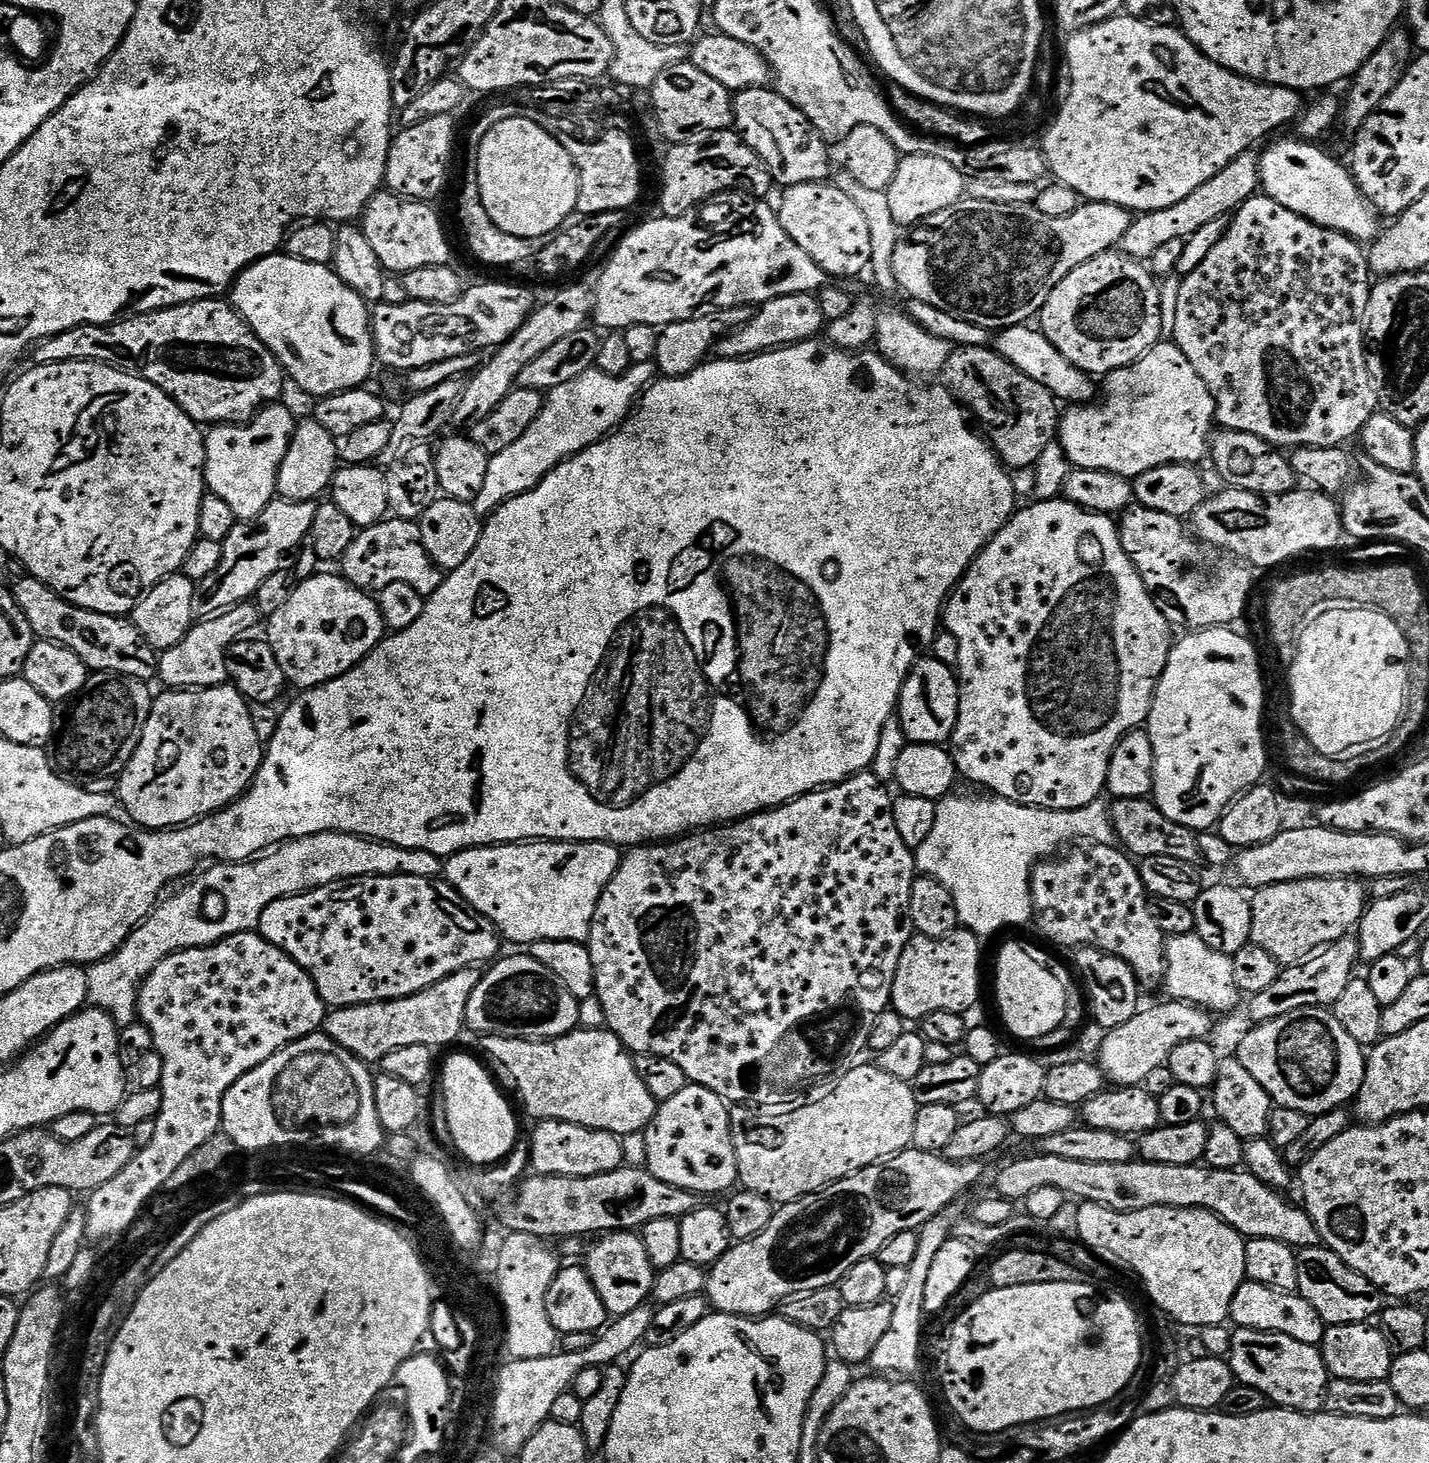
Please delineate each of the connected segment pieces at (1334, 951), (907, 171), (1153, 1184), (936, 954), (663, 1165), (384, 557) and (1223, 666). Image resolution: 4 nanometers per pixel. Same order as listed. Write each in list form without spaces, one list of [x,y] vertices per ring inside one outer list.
[[[1356,938],[1336,940],[1319,954],[1313,955],[1302,964],[1285,967],[1278,982],[1273,982],[1262,994],[1247,1001],[1248,1012],[1256,1024],[1265,1024],[1282,1014],[1290,1014],[1299,1008],[1328,1008],[1341,998],[1347,984],[1351,982],[1360,960],[1360,942]]]
[[[926,154],[901,156],[898,174],[887,190],[890,198],[890,214],[901,229],[908,230],[922,224],[926,218],[960,203],[966,196],[966,178],[943,158],[929,158]]]
[[[1035,1154],[1036,1156],[1020,1156],[1012,1160],[996,1176],[995,1191],[1004,1199],[1023,1202],[1034,1190],[1043,1190],[1046,1186],[1054,1186],[1054,1190],[1062,1190],[1065,1197],[1077,1196],[1077,1201],[1089,1204],[1101,1204],[1119,1212],[1146,1210],[1150,1206],[1170,1206],[1171,1208],[1204,1208],[1220,1217],[1245,1238],[1274,1238],[1274,1242],[1286,1242],[1294,1249],[1314,1248],[1321,1243],[1314,1222],[1299,1203],[1291,1204],[1283,1191],[1272,1188],[1260,1181],[1252,1171],[1232,1169],[1214,1169],[1200,1164],[1190,1166],[1162,1166],[1158,1162],[1146,1162],[1134,1159],[1131,1162],[1104,1163],[1074,1162],[1067,1158],[1057,1158],[1054,1154]]]
[[[967,930],[951,932],[946,938],[926,938],[913,935],[912,941],[902,950],[902,958],[898,962],[898,974],[894,974],[894,990],[891,1007],[906,1022],[923,1021],[924,1017],[938,1010],[967,1013],[967,1008],[976,1004],[980,996],[980,944],[981,937]]]
[[[689,1083],[688,1087],[682,1090],[682,1094],[674,1094],[674,1098],[663,1101],[657,1107],[656,1116],[649,1122],[644,1137],[648,1154],[647,1169],[654,1174],[654,1178],[662,1178],[662,1182],[670,1182],[670,1186],[701,1194],[724,1191],[727,1193],[737,1187],[740,1171],[732,1137],[729,1105],[722,1097],[706,1090],[701,1084]]]
[[[385,518],[381,524],[357,531],[342,567],[349,581],[340,576],[311,576],[290,594],[282,610],[274,610],[267,617],[268,645],[282,666],[285,681],[297,684],[297,689],[316,688],[346,674],[384,639],[386,629],[377,597],[367,596],[360,588],[379,590],[390,582],[406,582],[427,598],[442,586],[446,575],[422,546],[419,523],[397,518]]]
[[[1221,626],[1218,628],[1201,628],[1189,631],[1189,636],[1184,636],[1175,641],[1172,646],[1172,653],[1156,683],[1156,693],[1152,696],[1152,708],[1148,711],[1146,731],[1150,742],[1154,746],[1154,786],[1152,796],[1156,807],[1170,818],[1170,822],[1178,822],[1183,828],[1190,828],[1199,834],[1215,829],[1224,816],[1224,809],[1240,795],[1247,792],[1249,788],[1255,788],[1257,784],[1265,779],[1264,771],[1268,768],[1268,748],[1264,745],[1264,676],[1260,673],[1260,660],[1256,657],[1256,648],[1244,636],[1232,632],[1231,627]]]

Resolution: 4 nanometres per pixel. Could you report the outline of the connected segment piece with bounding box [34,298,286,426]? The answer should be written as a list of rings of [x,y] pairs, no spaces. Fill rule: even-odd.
[[[213,298],[210,300],[195,300],[189,304],[179,304],[173,308],[159,308],[156,312],[142,312],[132,314],[127,318],[114,320],[110,324],[83,324],[77,328],[66,330],[62,334],[52,336],[49,340],[41,340],[35,345],[34,358],[36,364],[61,364],[62,362],[74,362],[75,360],[89,360],[95,364],[108,364],[112,368],[121,368],[123,372],[129,372],[132,376],[141,376],[146,382],[162,389],[172,401],[181,408],[189,418],[196,421],[201,426],[215,426],[218,424],[246,424],[253,420],[263,408],[270,404],[275,404],[281,399],[286,385],[286,373],[280,364],[280,359],[271,352],[254,334],[254,330],[243,320],[240,313],[232,307],[231,303],[224,298]]]

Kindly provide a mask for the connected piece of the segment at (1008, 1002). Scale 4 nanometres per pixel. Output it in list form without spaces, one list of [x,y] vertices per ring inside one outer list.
[[[1008,944],[996,960],[996,1004],[1004,1024],[1020,1040],[1040,1040],[1064,1020],[1068,1012],[1068,992],[1064,984],[1020,944]]]

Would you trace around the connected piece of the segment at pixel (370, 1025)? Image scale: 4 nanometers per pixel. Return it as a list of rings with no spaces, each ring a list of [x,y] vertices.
[[[473,966],[456,971],[413,996],[331,1009],[324,1017],[322,1031],[365,1062],[382,1062],[386,1054],[390,1054],[390,1050],[398,1050],[398,1046],[430,1046],[441,1050],[456,1041],[462,1030],[465,1031],[466,1006],[482,976],[483,971]]]

